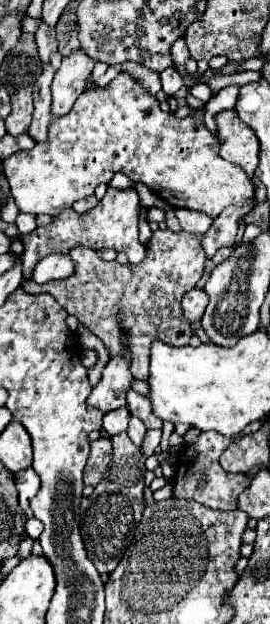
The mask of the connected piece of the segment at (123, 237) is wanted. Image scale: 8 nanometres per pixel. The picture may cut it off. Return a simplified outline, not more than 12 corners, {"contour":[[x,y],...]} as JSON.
{"contour":[[107,188],[85,214],[63,210],[49,226],[21,236],[23,280],[53,252],[77,244],[115,248],[131,264],[137,240],[139,196]]}

